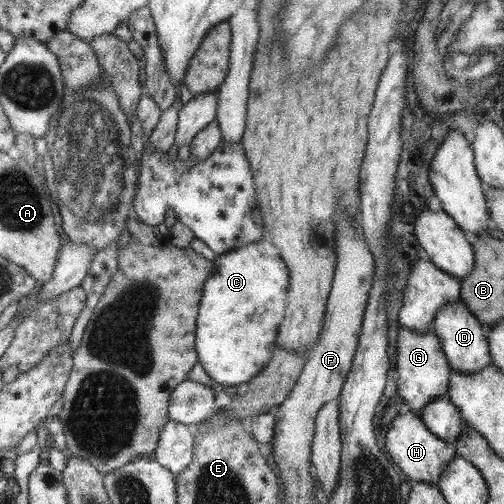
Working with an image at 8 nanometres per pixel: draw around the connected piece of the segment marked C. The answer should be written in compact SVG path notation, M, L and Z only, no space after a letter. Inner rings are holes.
M264 238L216 258L217 272L205 280L201 316L197 316L197 356L211 382L242 388L272 358L271 346L285 310L287 268L276 246Z

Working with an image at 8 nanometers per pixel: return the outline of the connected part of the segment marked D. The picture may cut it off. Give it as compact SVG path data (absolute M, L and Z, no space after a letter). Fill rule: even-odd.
M461 300L441 306L436 318L433 319L431 331L440 337L451 369L458 370L462 374L472 374L491 365L492 358L488 348L486 329Z

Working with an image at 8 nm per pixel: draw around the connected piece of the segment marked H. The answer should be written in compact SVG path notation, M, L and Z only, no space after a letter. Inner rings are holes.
M411 411L395 415L385 434L385 448L393 462L399 466L399 470L411 481L431 484L433 487L438 487L437 481L441 471L445 471L445 465L457 456L456 448L452 443L440 440L427 428L424 421Z

